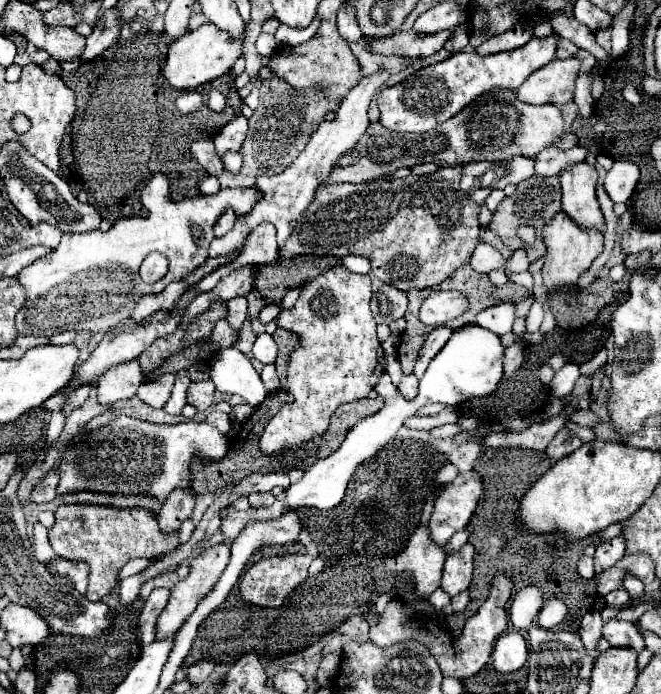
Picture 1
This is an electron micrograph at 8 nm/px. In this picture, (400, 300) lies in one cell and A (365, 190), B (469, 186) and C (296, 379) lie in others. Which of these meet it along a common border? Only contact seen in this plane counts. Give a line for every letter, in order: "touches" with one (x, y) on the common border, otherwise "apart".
A: touches (397, 288)
B: apart
C: touches (371, 311)

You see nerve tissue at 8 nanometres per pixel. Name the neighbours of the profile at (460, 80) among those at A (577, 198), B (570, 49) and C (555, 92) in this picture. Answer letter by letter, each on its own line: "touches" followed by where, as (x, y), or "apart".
A: apart
B: touches (556, 47)
C: touches (533, 72)

